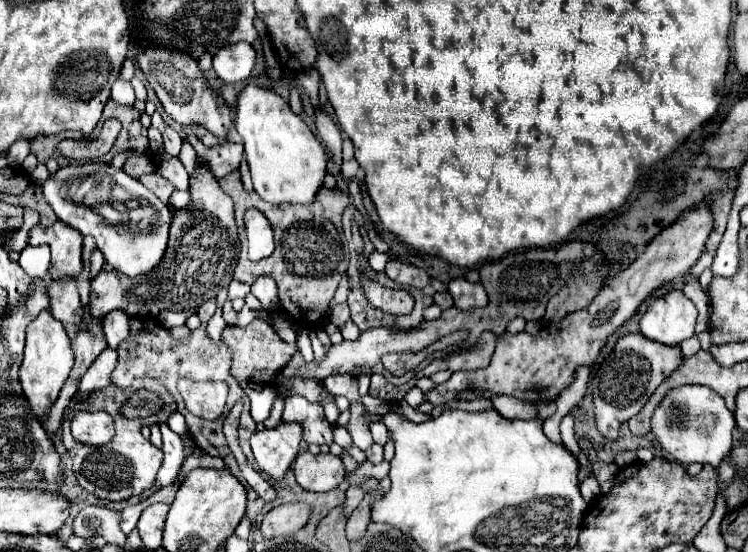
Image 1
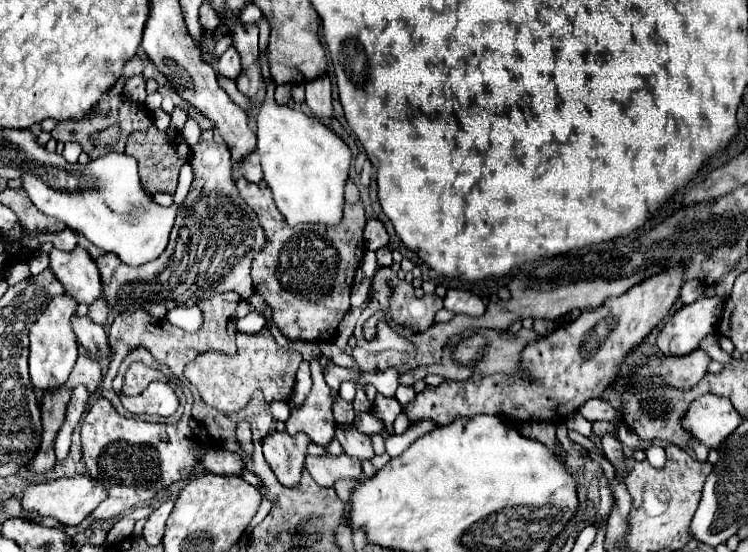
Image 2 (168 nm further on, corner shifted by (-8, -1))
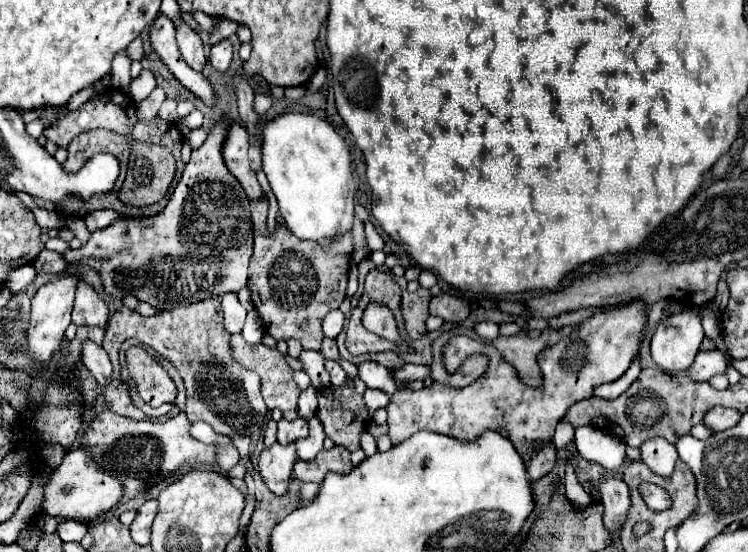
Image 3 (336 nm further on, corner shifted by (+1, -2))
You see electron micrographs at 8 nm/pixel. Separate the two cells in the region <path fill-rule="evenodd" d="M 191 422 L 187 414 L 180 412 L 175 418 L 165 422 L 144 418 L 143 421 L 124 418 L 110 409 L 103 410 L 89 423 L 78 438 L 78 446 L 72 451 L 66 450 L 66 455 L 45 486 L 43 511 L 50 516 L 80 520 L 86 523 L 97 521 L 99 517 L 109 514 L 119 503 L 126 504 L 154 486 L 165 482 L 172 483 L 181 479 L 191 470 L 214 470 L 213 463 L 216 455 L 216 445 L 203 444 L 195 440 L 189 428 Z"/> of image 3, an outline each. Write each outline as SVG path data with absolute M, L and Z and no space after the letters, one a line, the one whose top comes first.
M110 409L103 410L89 423L78 438L78 446L88 451L104 473L117 479L123 488L120 504L136 498L154 486L181 479L191 470L214 470L216 445L203 444L195 440L189 428L191 422L187 414L180 412L175 418L165 422L144 418L143 421L124 418Z
M77 446L72 451L66 450L66 455L59 466L53 469L45 486L43 511L50 516L62 516L89 524L91 521L97 521L101 516L108 515L111 509L119 504L122 495L123 488L117 479L105 474L88 451Z

